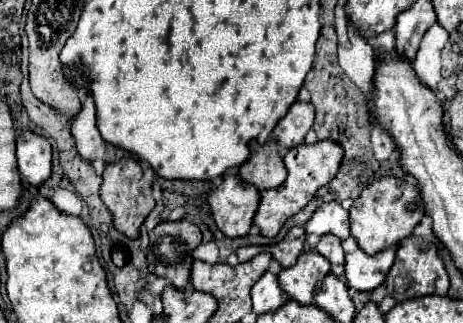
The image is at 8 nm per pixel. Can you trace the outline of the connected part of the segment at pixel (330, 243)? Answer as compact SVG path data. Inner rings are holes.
M324 234L320 238L316 250L330 260L332 274L336 274L336 276L344 274L344 250L342 250L342 240L340 238L336 238L334 234Z

